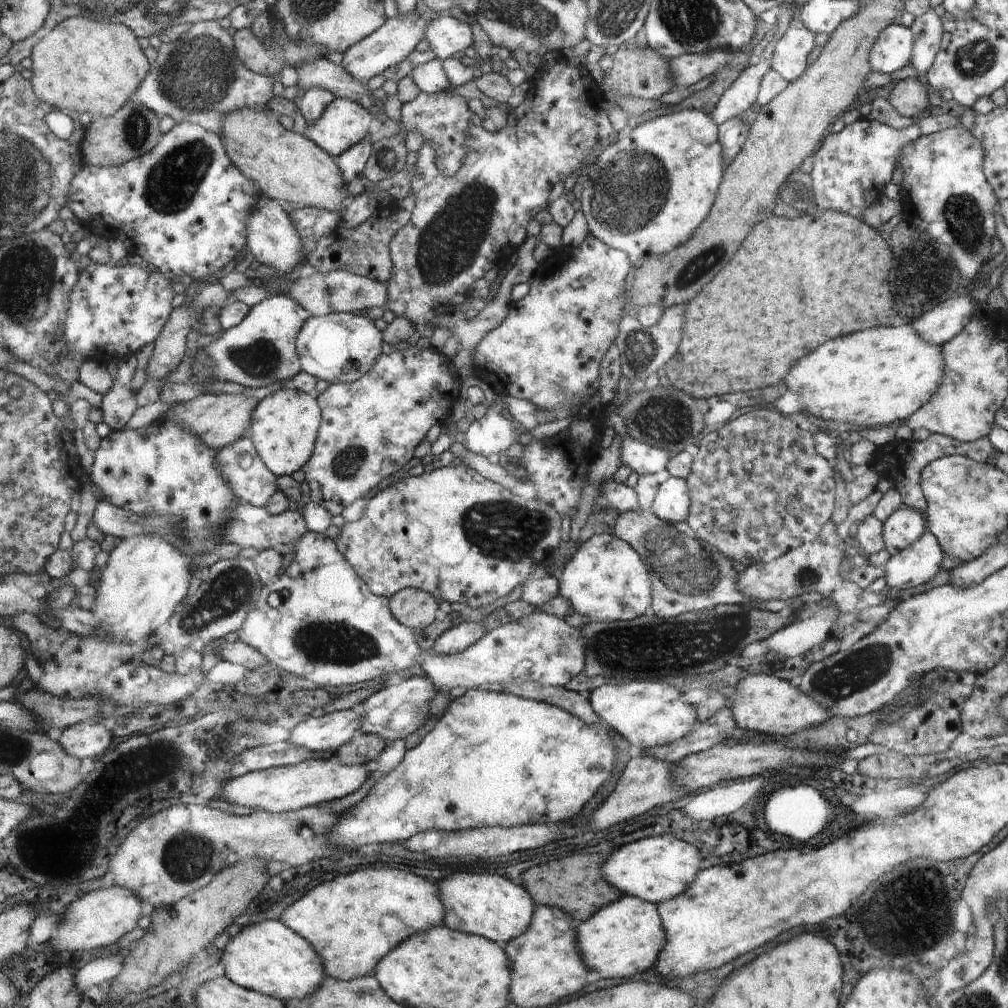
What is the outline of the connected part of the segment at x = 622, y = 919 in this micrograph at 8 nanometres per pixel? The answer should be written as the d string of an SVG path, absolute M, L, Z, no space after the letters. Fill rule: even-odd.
M623 895L577 926L577 948L582 962L597 971L601 978L630 979L655 966L664 949L666 935L657 905Z

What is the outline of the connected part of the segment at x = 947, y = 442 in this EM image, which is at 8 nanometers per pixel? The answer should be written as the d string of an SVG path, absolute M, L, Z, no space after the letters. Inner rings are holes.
M930 433L930 436L926 440L915 441L907 440L903 441L902 444L898 444L898 440L894 440L894 448L890 452L898 452L898 456L890 456L888 458L888 464L886 464L886 478L888 479L888 474L890 474L890 480L893 481L894 488L900 494L901 499L906 506L913 507L914 509L924 511L928 508L928 499L925 497L924 491L921 489L921 473L924 472L926 465L929 465L932 461L936 461L939 458L948 455L962 455L968 457L969 459L974 459L979 463L986 463L986 460L994 454L994 448L990 444L991 440L988 440L988 436L980 437L978 440L972 442L959 441L958 439L949 437L948 435L941 435L940 433ZM898 458L898 460L894 460ZM892 468L902 474L898 480L892 479Z

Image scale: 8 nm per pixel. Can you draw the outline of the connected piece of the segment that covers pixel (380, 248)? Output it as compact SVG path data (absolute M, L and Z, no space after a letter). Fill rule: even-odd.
M409 192L404 200L394 199L384 206L379 206L375 210L375 214L371 214L368 220L355 227L344 228L338 226L328 236L320 238L320 244L309 252L309 259L307 260L319 273L327 273L342 269L351 272L355 275L360 275L375 281L386 283L393 274L393 261L392 261L392 240L398 231L403 226L410 222L411 214L413 213L413 206L415 205L415 198L413 193Z

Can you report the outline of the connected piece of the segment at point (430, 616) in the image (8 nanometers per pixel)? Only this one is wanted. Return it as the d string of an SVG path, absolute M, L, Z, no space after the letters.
M408 587L389 597L390 610L406 627L424 628L434 622L438 602L429 592Z

